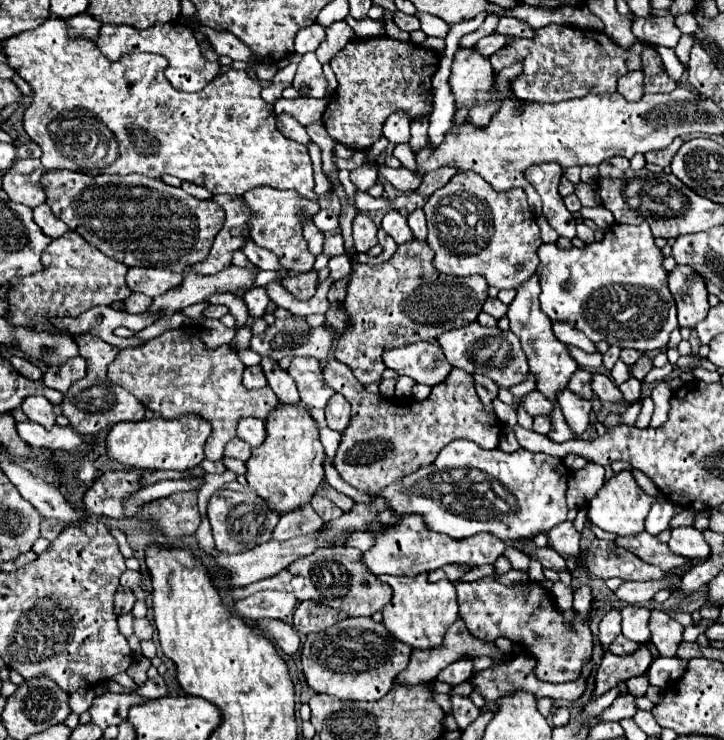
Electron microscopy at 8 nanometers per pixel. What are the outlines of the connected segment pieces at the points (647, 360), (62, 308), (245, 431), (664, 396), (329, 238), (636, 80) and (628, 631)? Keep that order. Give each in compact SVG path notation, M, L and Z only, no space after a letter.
M644 353L636 362L632 375L639 381L642 381L652 368L652 357Z
M68 231L58 239L52 239L50 245L42 253L44 271L18 279L16 287L8 291L10 305L10 321L14 325L24 325L34 331L60 331L50 325L40 323L42 317L78 317L80 313L96 307L96 305L112 305L114 301L126 299L132 291L124 285L124 277L128 267L106 257L96 247L86 243L76 231Z
M244 417L244 421L238 425L238 437L250 443L250 447L260 447L266 439L266 423L256 417Z
M658 381L652 389L652 399L654 399L654 415L650 421L650 427L660 427L664 423L664 419L668 419L668 401L672 397L672 389L670 389L670 381Z
M336 231L336 233L328 233L328 235L326 235L322 253L324 253L324 255L330 255L330 257L344 253L344 239L342 239L342 235L340 235L338 231Z
M630 71L618 79L618 93L626 101L638 101L642 97L642 71Z
M628 605L620 609L622 613L622 635L630 641L646 643L650 639L648 631L648 609L646 607L634 607Z

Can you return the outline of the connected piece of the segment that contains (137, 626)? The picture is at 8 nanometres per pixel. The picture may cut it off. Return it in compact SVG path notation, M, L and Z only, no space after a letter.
M136 619L136 621L134 621L134 635L136 635L140 641L152 639L154 629L152 629L150 621L148 621L148 619Z

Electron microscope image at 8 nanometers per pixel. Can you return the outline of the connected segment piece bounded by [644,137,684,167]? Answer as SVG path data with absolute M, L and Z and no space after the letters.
M676 137L666 149L660 149L660 151L650 151L650 153L646 153L644 157L646 157L646 161L648 163L654 163L654 165L660 165L660 167L666 167L666 165L670 165L670 161L672 161L672 157L676 155L676 151L680 149L680 145L682 145L684 141L680 139L680 137Z

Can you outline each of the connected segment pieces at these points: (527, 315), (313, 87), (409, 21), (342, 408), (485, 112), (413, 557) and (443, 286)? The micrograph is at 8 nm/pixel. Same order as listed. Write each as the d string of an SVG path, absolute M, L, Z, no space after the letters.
M534 275L532 281L528 281L528 285L524 285L524 289L518 289L514 301L508 307L508 319L510 319L510 331L520 339L522 349L526 353L528 365L530 365L530 375L536 381L536 391L544 393L544 397L548 397L548 401L554 405L552 407L552 429L548 433L548 437L556 443L564 443L572 439L572 431L568 429L560 403L558 403L558 393L566 387L568 377L576 371L576 361L568 355L564 343L560 343L552 331L552 321L548 321L548 317L544 317L544 313L540 311L540 285L538 285L538 277Z
M306 53L298 65L296 77L292 81L292 87L302 97L324 97L328 81L324 79L322 65L316 57L316 53Z
M394 11L394 23L396 23L402 31L414 31L414 29L420 29L418 17L406 15L406 13L402 13L402 11Z
M336 393L336 395L330 397L324 413L326 413L326 425L330 429L336 429L336 431L342 433L348 427L350 405L348 405L348 401L340 393Z
M498 103L488 105L488 107L476 107L470 111L468 121L472 121L474 125L486 125L490 121L490 117L496 113L496 109L498 109Z
M394 513L394 517L398 519L398 523L396 525L382 525L382 531L374 533L374 545L362 555L362 563L374 575L382 575L382 573L388 573L388 575L416 575L416 573L424 573L424 571L444 567L448 563L478 567L478 565L484 565L484 563L496 563L496 559L500 555L504 555L504 551L508 549L506 541L502 541L500 537L494 537L492 533L478 533L478 535L468 537L468 539L452 539L448 535L430 531L428 525L424 523L424 517L420 517L420 515L414 515L414 513L412 515L398 515L398 513Z
M410 239L398 245L396 253L380 263L354 263L346 289L344 309L350 325L338 337L334 357L346 363L362 385L382 379L386 369L382 355L388 349L418 341L436 341L444 331L460 329L476 321L488 299L484 277L450 277L432 267L432 249L426 241Z

